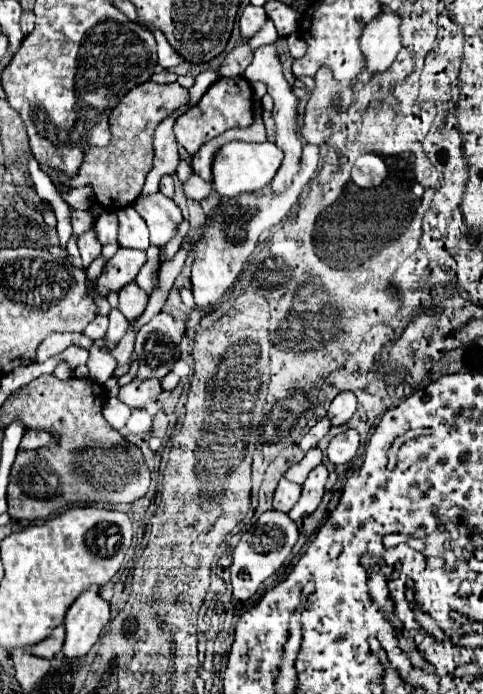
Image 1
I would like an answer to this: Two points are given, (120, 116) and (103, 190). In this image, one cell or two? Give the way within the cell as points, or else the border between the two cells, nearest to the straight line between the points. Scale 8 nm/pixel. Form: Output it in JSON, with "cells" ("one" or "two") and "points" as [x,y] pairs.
{"cells":"one","points":[[125,155]]}

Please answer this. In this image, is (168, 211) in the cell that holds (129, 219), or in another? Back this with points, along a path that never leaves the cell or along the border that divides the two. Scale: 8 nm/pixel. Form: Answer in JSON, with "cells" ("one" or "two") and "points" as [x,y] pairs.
{"cells":"two","points":[[132,206],[147,224],[150,233],[150,245]]}

